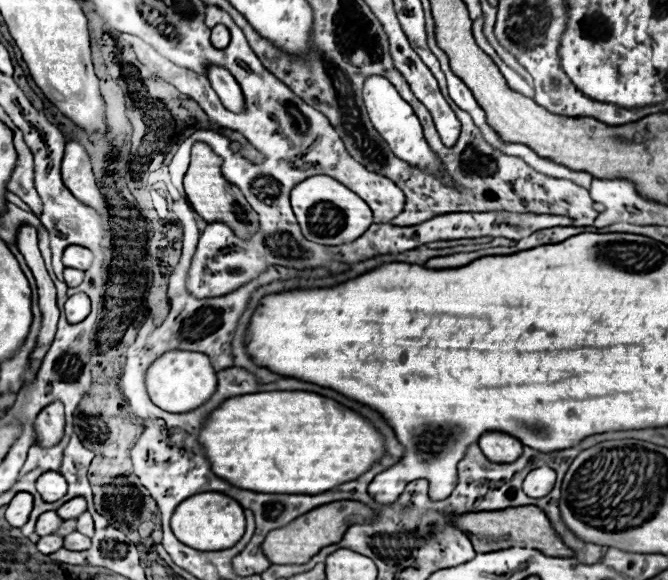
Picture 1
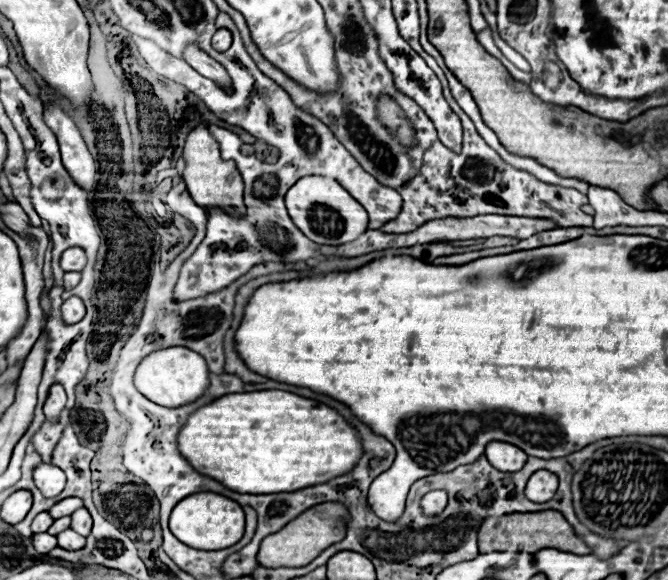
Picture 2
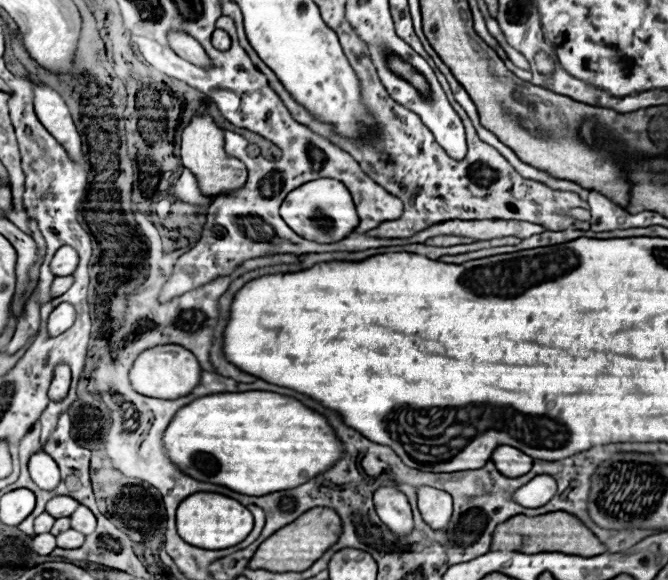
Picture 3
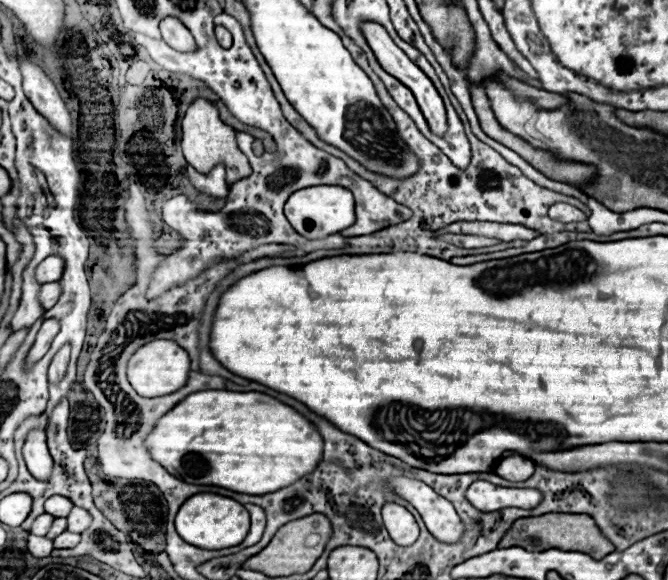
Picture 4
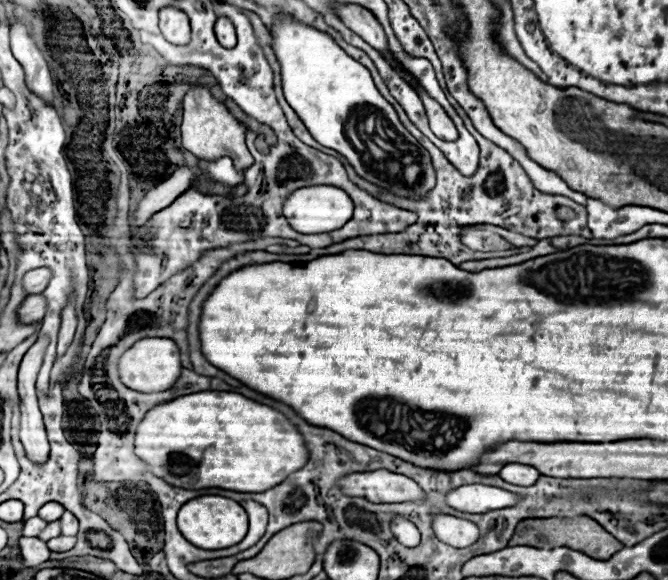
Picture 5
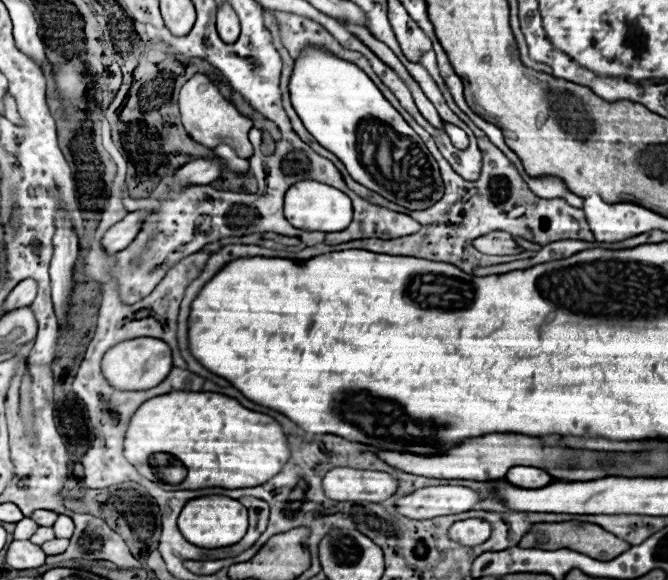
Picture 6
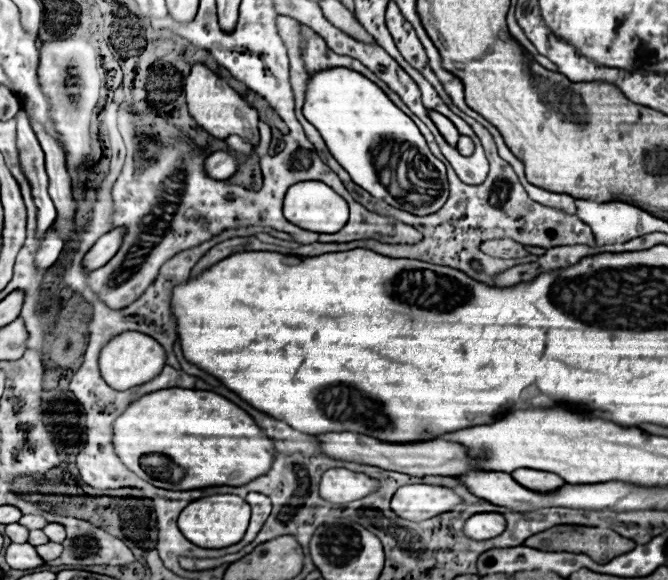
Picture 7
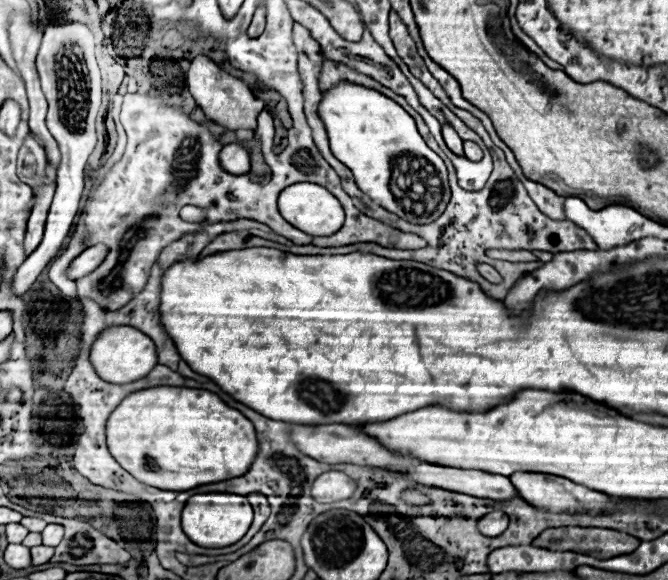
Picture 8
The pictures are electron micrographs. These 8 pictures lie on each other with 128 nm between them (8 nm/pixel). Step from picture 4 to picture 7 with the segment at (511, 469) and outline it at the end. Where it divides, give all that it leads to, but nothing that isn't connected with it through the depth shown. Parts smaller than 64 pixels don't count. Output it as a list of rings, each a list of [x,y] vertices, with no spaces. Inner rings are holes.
[[[518,468],[516,472],[512,472],[512,478],[532,490],[532,492],[540,492],[540,494],[550,494],[550,492],[556,492],[558,488],[562,488],[566,482],[556,476],[556,474],[550,474],[550,472],[540,472],[540,470],[528,470],[528,468]]]

